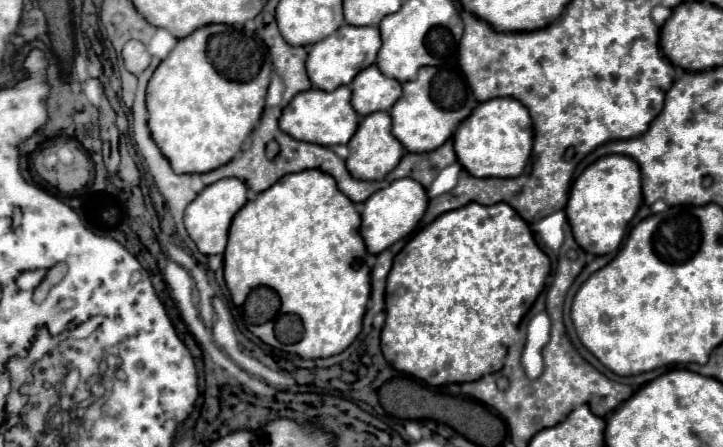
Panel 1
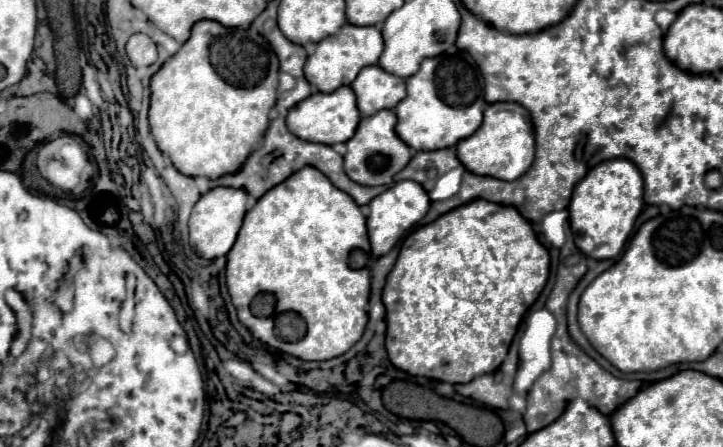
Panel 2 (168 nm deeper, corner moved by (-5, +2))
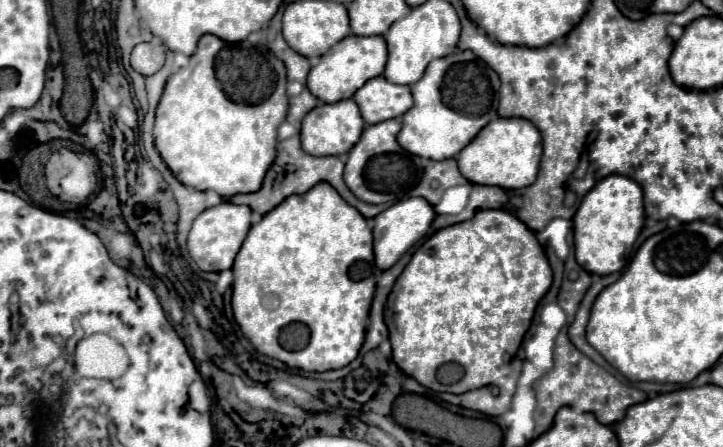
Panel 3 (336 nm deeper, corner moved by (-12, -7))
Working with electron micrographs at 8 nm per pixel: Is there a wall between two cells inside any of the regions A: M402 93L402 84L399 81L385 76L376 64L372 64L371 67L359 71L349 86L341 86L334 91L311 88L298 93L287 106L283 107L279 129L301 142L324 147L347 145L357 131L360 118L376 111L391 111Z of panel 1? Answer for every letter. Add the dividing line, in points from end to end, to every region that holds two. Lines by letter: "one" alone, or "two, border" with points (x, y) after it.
A: two, border (350, 85), (351, 107), (360, 117)

